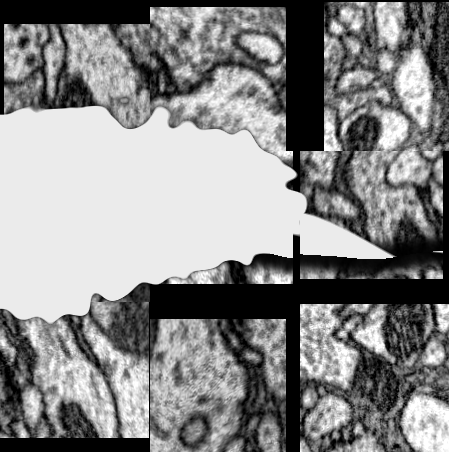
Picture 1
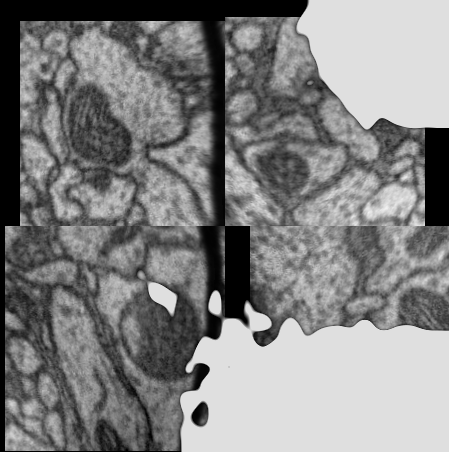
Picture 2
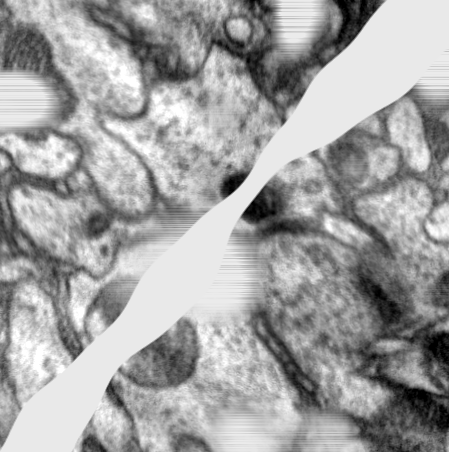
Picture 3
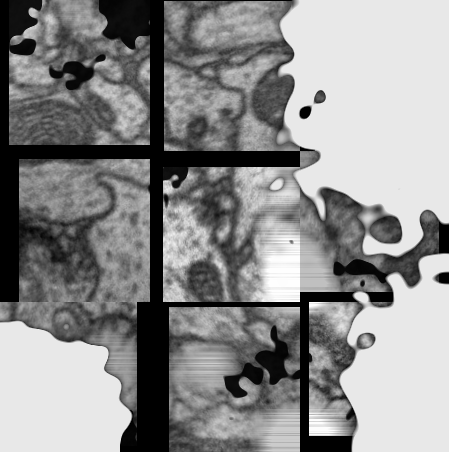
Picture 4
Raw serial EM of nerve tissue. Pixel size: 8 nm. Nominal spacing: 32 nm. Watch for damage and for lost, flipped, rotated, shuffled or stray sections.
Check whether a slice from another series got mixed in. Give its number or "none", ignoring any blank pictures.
none

